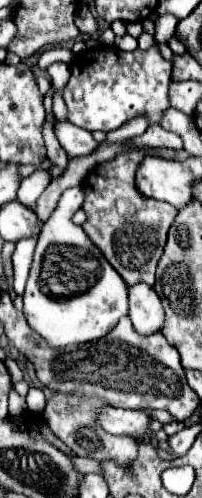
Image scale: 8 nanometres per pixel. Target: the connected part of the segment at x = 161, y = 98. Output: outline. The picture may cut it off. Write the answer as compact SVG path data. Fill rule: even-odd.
M98 45L78 53L70 61L70 79L62 89L70 123L86 131L112 131L138 115L146 115L150 123L158 123L162 111L170 107L170 73L172 63L160 55L158 45L152 45L146 51L136 49L132 53L120 51L114 45Z

